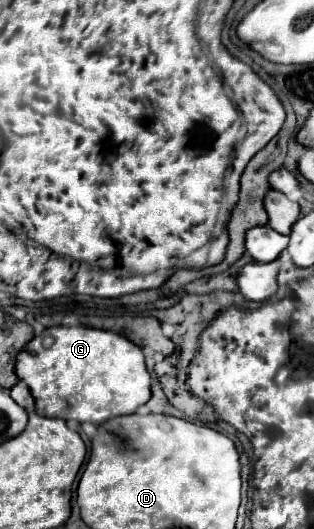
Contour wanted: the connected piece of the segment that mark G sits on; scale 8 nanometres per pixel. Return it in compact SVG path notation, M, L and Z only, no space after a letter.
M53 326L43 330L19 352L17 376L29 386L39 416L61 418L65 422L75 420L103 424L105 420L133 414L141 404L151 398L151 378L145 368L141 348L121 334L85 326Z

